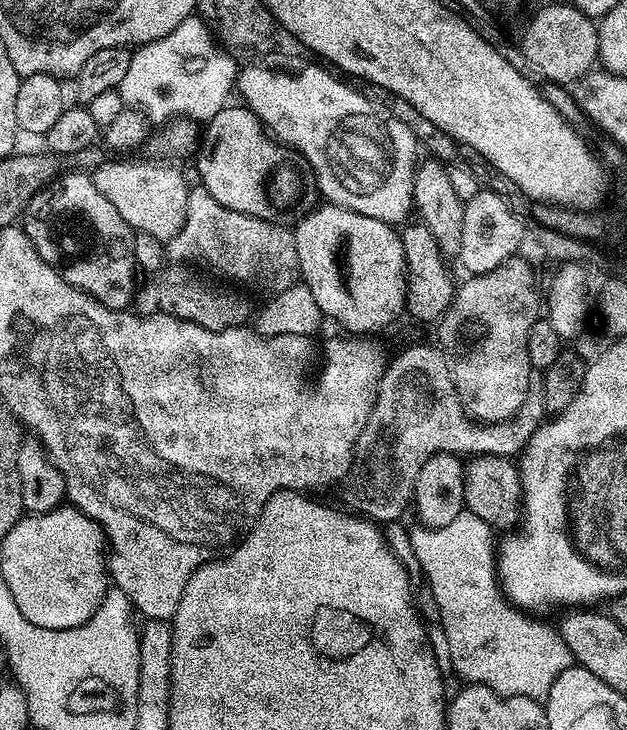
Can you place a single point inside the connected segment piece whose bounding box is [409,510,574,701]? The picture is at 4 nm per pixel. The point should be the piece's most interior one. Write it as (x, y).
(494, 643)

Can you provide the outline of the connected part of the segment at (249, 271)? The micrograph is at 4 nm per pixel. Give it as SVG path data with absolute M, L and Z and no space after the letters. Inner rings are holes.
M192 186L188 190L188 201L186 202L186 222L182 226L182 230L178 230L178 234L174 234L174 238L167 241L166 248L168 248L169 261L175 262L180 266L195 266L197 269L205 270L209 268L212 272L217 272L220 276L225 276L228 280L233 280L236 284L245 284L248 288L253 288L256 292L268 292L264 294L275 294L278 292L285 292L290 290L292 284L297 283L300 275L300 263L298 262L298 250L296 249L296 243L292 237L293 229L291 227L283 228L283 223L275 220L263 220L257 216L251 216L250 214L242 214L238 210L230 210L230 206L222 206L222 202L218 202L218 198L214 198L214 194L210 194L202 186Z

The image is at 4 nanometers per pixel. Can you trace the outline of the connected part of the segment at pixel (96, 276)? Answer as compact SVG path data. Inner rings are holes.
M87 171L68 172L65 176L58 177L53 184L45 183L24 207L22 227L39 256L47 257L48 248L56 248L55 267L60 276L66 278L66 282L70 282L70 286L90 294L107 308L124 310L131 305L128 303L132 300L132 291L136 288L136 275L138 275L134 258L136 232L122 218L122 214L114 210L110 198L106 198L106 194L98 190L98 186Z

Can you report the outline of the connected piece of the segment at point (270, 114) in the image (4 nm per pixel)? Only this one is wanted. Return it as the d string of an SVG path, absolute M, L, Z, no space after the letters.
M244 66L239 69L238 75L234 81L235 91L240 91L243 107L249 108L254 113L257 119L260 120L261 125L281 145L287 146L293 153L298 154L300 152L299 159L312 167L312 172L316 175L316 184L320 187L320 192L324 195L325 201L337 204L343 208L349 208L354 210L358 214L366 214L366 218L378 218L382 222L396 226L401 222L409 219L408 211L413 211L414 205L412 202L412 173L418 163L418 155L416 156L416 147L418 147L418 141L414 133L412 133L397 116L393 116L391 111L387 107L379 108L381 105L377 101L371 100L370 97L365 96L363 91L357 90L356 92L352 88L347 88L342 81L339 80L339 75L331 76L327 72L329 69L324 68L304 68L301 72L271 72L268 68L260 68L264 66Z

